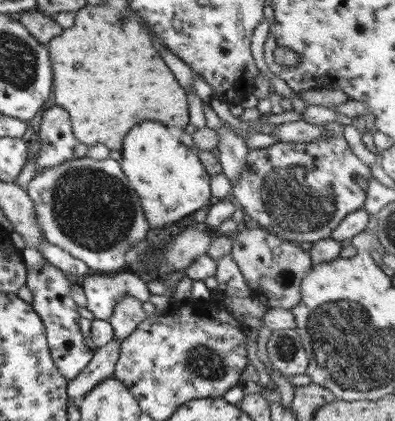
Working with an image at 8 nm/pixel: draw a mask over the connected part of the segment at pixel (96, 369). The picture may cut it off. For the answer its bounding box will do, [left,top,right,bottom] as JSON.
[67,339,119,402]

